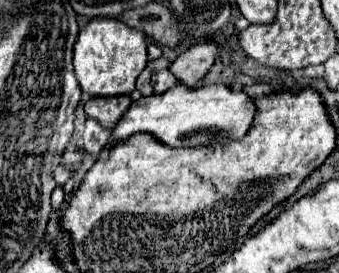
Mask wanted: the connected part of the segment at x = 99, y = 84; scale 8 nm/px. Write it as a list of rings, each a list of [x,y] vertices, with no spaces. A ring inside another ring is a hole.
[[[91,18],[81,26],[75,42],[73,66],[81,90],[89,96],[115,96],[135,90],[135,80],[147,66],[147,36],[117,18]]]

